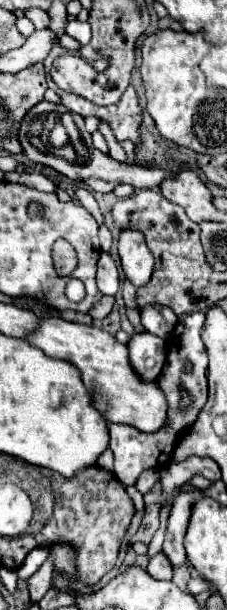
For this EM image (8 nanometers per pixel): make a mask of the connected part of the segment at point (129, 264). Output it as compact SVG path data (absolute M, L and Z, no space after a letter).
M122 232L118 240L118 252L122 260L122 270L126 280L130 280L136 288L146 286L154 272L154 258L146 248L140 232Z

